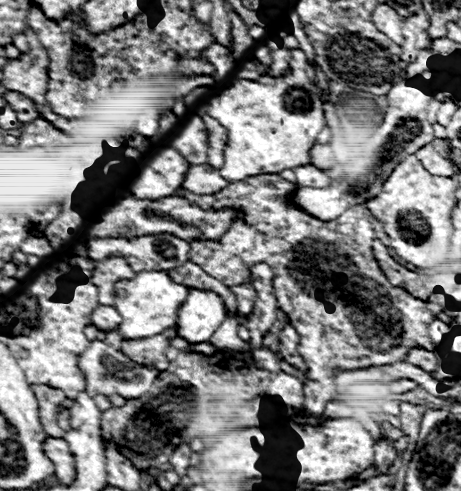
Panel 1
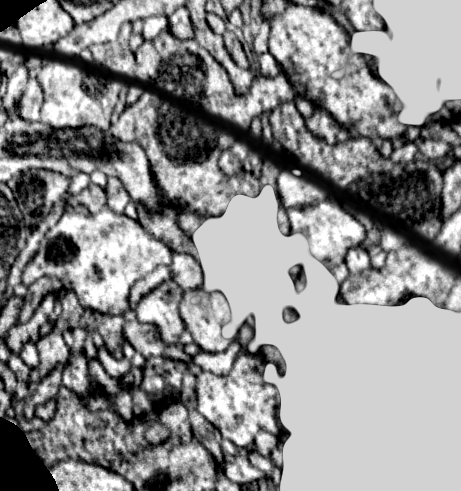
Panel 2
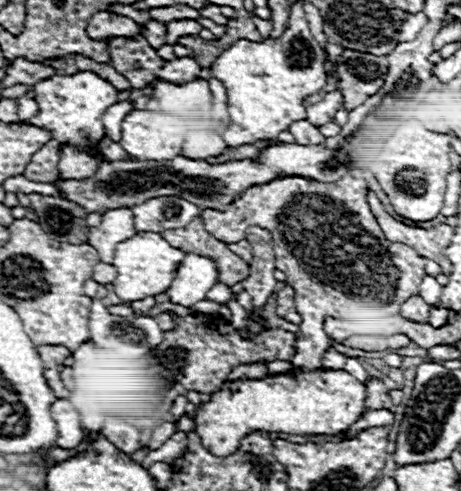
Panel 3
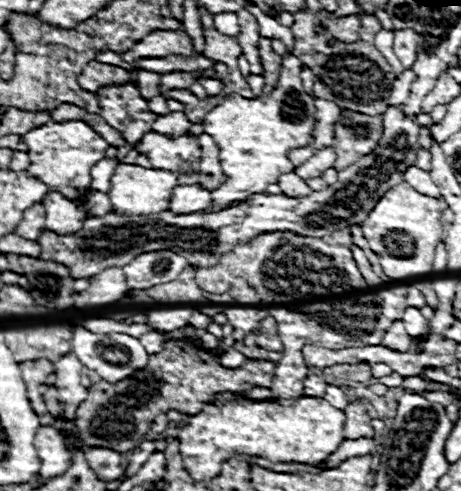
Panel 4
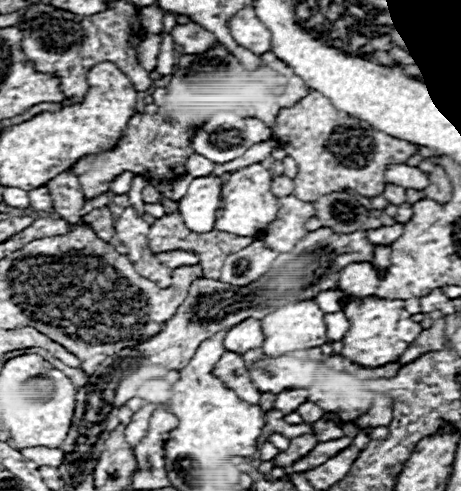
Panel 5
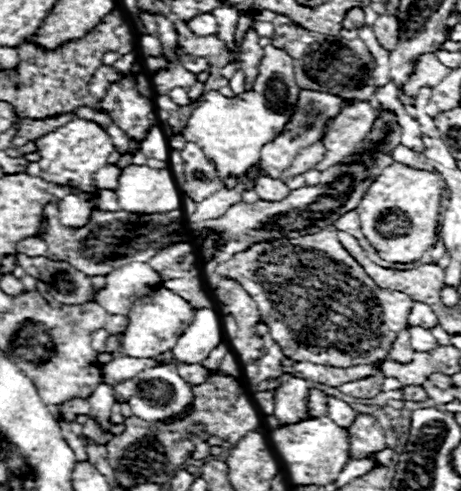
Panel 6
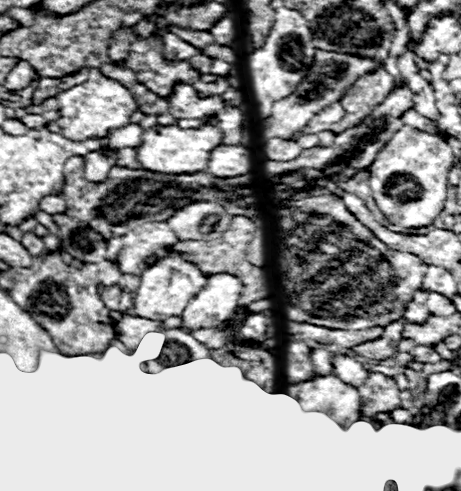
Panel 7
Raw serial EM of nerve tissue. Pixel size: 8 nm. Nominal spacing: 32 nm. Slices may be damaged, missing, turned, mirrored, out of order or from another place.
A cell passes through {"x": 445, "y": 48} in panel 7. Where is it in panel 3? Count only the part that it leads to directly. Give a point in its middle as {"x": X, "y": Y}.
{"x": 454, "y": 32}

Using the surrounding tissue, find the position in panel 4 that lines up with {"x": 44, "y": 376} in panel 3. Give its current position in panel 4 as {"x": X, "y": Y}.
{"x": 26, "y": 398}

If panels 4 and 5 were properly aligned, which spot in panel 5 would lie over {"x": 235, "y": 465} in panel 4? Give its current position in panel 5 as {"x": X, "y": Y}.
{"x": 75, "y": 90}

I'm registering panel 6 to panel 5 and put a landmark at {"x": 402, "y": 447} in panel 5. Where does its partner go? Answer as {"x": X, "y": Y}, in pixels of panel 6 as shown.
{"x": 98, "y": 37}

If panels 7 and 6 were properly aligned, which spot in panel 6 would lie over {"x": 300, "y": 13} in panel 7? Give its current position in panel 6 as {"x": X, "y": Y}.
{"x": 285, "y": 50}

